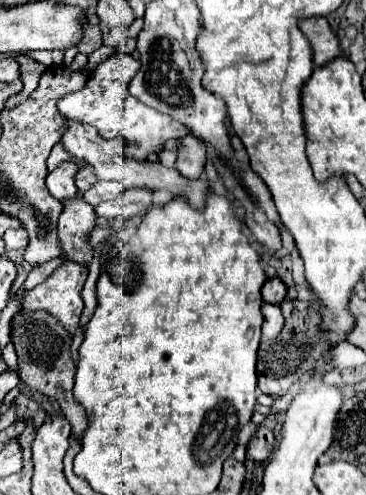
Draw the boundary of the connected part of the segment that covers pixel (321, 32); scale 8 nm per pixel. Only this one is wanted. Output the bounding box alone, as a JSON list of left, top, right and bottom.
[300,16,342,66]

